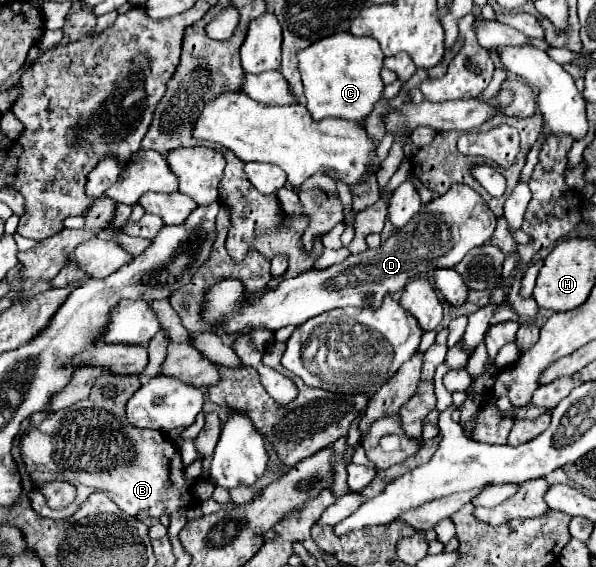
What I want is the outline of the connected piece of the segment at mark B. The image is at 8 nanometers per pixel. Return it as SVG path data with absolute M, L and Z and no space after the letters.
M104 375L100 377L98 383L114 385L118 391L116 399L110 401L102 397L100 385L96 385L90 397L62 411L48 413L46 419L42 421L42 427L40 425L36 427L42 433L54 433L54 441L56 441L54 463L46 465L44 469L68 479L74 485L84 485L94 491L102 487L114 497L114 503L118 503L122 511L138 519L160 517L162 513L172 515L182 505L192 505L194 497L190 497L190 491L186 491L190 483L186 483L184 479L180 451L178 449L174 451L174 447L170 445L170 439L162 431L136 429L136 427L130 427L126 421L124 407L126 407L126 401L140 387L138 377L136 375Z

